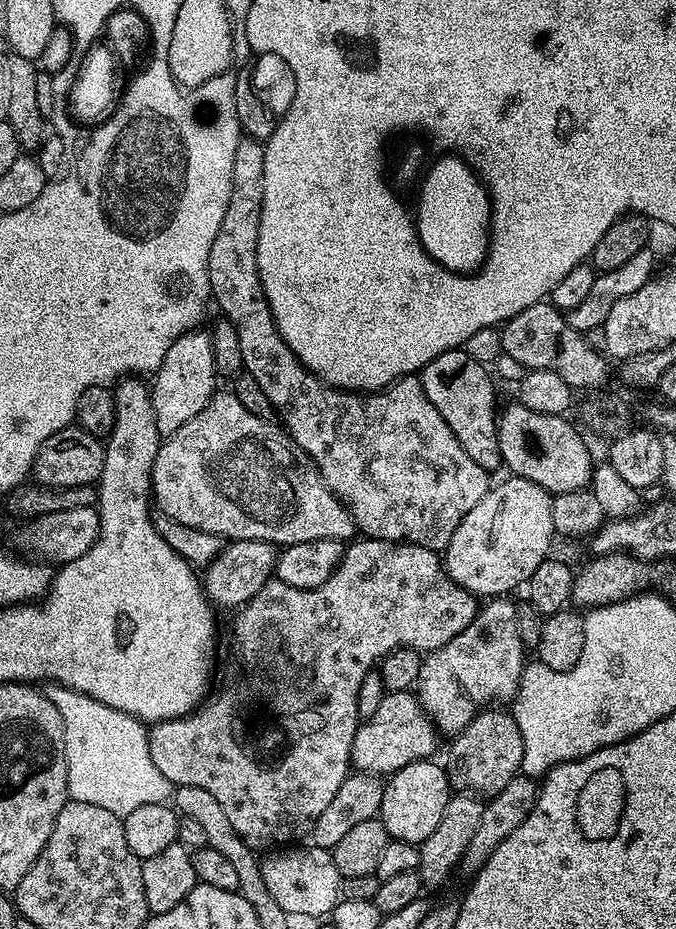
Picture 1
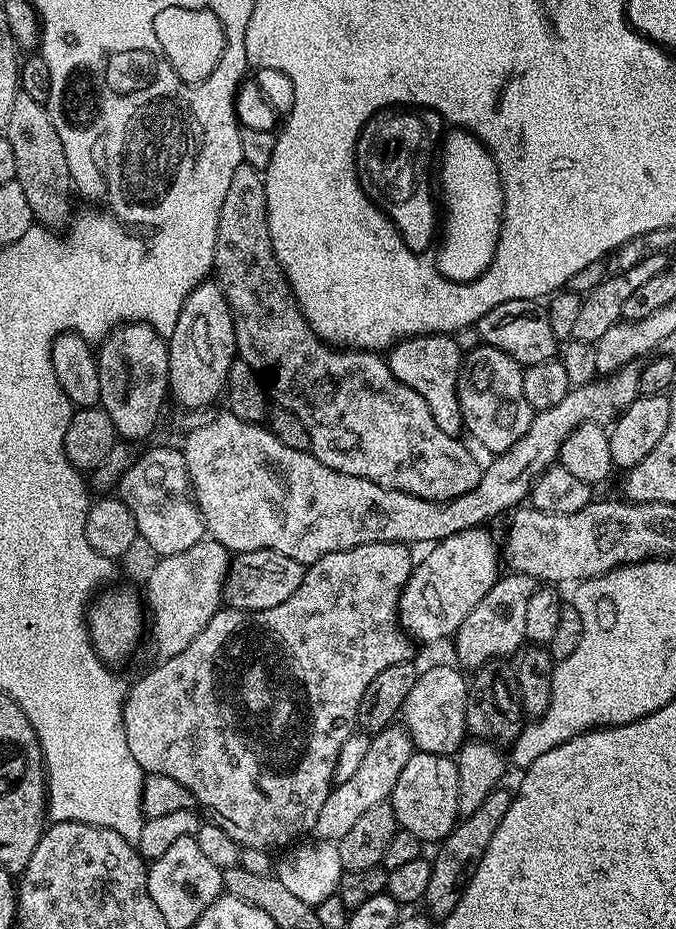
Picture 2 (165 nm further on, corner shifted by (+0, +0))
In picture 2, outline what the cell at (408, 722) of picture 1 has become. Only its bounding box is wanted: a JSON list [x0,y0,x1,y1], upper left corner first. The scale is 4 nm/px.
[402,664,469,757]

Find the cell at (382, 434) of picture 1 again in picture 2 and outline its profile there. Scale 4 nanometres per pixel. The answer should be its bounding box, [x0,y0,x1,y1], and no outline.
[212,163,482,502]

